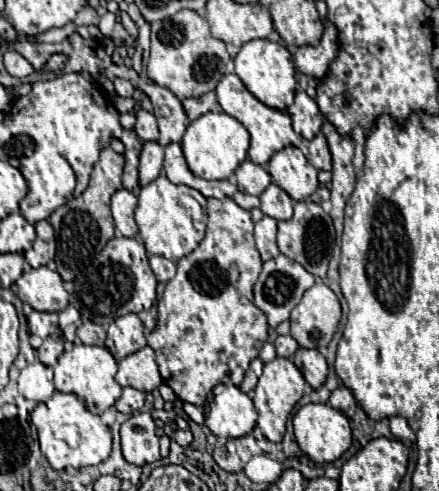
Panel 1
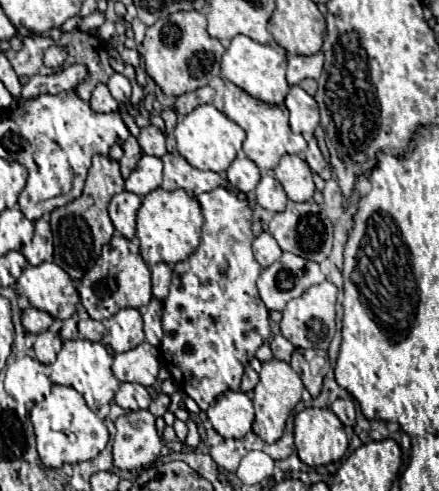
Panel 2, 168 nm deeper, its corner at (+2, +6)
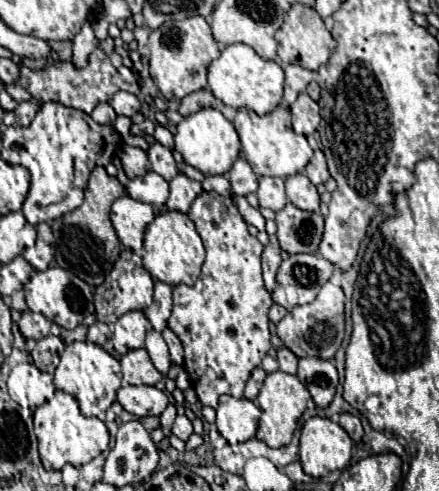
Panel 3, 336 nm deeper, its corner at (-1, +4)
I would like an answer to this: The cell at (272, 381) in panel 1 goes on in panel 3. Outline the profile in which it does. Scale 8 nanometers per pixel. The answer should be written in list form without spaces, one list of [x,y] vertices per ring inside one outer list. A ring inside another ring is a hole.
[[[274,371],[274,373],[266,375],[266,381],[256,399],[262,409],[256,437],[261,441],[266,441],[266,445],[270,445],[270,447],[288,445],[294,435],[294,429],[298,425],[298,419],[306,411],[306,403],[310,399],[310,393],[304,387],[304,383],[296,375],[288,375],[284,371]]]

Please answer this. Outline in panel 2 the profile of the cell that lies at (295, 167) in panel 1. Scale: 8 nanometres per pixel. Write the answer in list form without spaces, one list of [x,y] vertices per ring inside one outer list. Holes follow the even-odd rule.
[[[283,155],[279,165],[275,167],[275,177],[283,185],[287,197],[291,201],[311,201],[315,193],[311,169],[297,155]]]

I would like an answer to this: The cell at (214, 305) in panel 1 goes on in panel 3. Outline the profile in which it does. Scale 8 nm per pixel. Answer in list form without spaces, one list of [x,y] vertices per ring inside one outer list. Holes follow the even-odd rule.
[[[204,191],[194,199],[188,215],[204,241],[206,261],[192,287],[174,287],[174,309],[168,327],[182,341],[184,369],[200,403],[216,409],[218,397],[224,393],[242,397],[250,373],[272,347],[268,329],[272,299],[260,273],[260,251],[264,245],[248,233],[232,199],[216,191]]]

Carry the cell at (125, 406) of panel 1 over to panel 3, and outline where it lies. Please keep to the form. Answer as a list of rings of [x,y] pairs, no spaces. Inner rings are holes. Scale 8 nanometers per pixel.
[[[128,385],[118,391],[118,403],[128,413],[136,417],[146,417],[146,415],[160,415],[168,405],[168,397],[158,387]]]

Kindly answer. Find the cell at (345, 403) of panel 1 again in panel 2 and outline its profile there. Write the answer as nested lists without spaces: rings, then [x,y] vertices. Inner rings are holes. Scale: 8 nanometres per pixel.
[[[337,399],[333,405],[331,405],[333,413],[341,419],[343,425],[355,425],[355,407],[349,399]]]

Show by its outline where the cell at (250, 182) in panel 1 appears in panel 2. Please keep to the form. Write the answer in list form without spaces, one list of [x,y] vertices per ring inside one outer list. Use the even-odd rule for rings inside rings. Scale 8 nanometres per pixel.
[[[239,153],[235,157],[235,161],[227,169],[227,179],[239,191],[249,193],[249,191],[253,191],[257,187],[259,179],[261,179],[261,171],[251,159],[247,159],[243,153]]]

